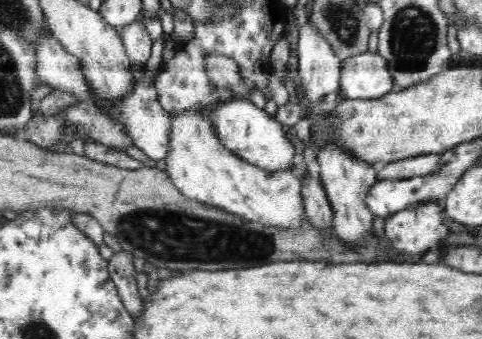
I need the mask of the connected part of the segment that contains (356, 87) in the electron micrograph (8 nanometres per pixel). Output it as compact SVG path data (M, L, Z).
M365 52L341 61L340 88L346 99L368 100L383 97L394 89L387 59L377 52Z

